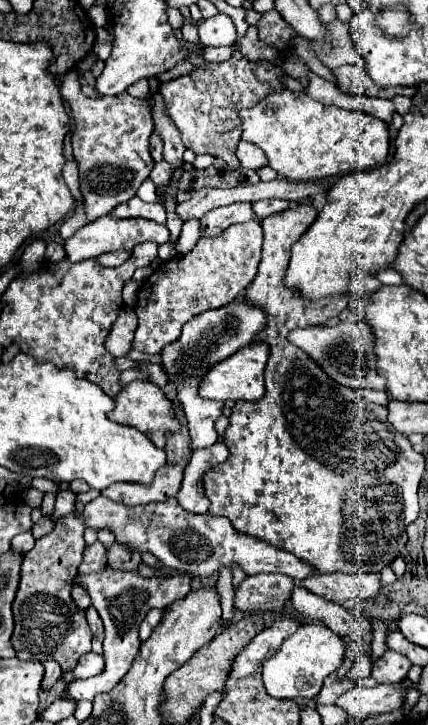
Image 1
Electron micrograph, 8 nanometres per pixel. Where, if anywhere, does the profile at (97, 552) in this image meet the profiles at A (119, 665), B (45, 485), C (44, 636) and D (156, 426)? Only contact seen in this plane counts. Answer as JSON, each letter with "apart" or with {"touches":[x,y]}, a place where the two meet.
{"A":{"touches":[94,571]},"B":"apart","C":{"touches":[82,558]},"D":"apart"}

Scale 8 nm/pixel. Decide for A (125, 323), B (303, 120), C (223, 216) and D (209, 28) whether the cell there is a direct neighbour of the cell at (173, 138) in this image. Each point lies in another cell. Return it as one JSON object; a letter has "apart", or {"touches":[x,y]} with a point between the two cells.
{"A":"apart","B":"apart","C":"apart","D":"apart"}

